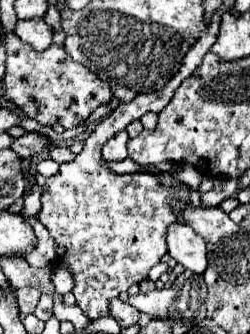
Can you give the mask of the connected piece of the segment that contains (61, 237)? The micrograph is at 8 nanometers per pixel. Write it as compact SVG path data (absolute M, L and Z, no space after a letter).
M213 16L211 26L201 34L201 38L193 44L181 70L169 80L169 84L161 92L153 94L137 94L127 104L119 104L103 122L99 122L91 136L85 140L85 148L77 158L63 162L59 172L47 178L47 192L43 194L43 208L39 212L39 222L51 232L57 242L57 260L67 262L75 276L73 294L77 298L77 306L89 318L109 316L109 302L119 298L121 292L127 292L133 284L141 284L149 270L161 262L161 256L167 252L165 230L173 222L181 222L169 206L171 198L189 202L187 190L169 190L161 186L155 176L133 172L129 176L117 176L101 162L101 146L105 140L115 136L119 130L125 130L127 124L139 120L145 112L161 112L177 86L193 74L193 70L201 64L201 58L219 34L219 16Z

